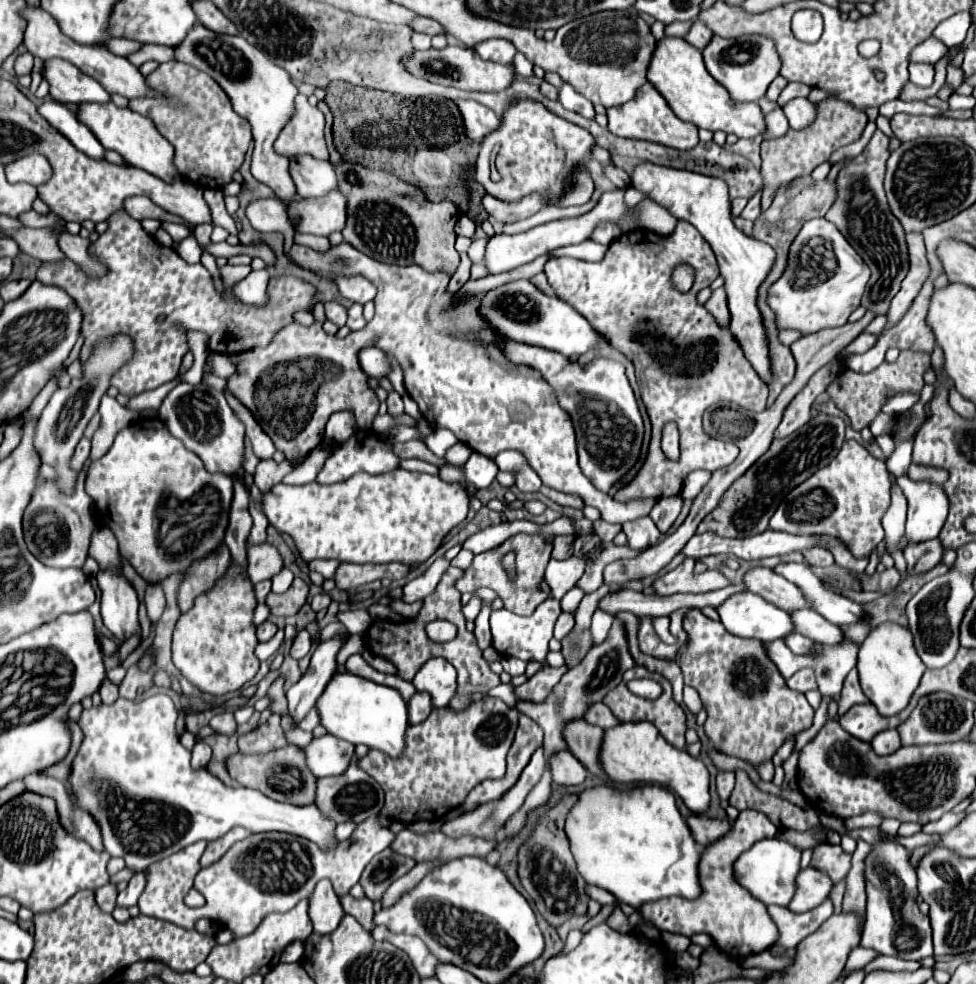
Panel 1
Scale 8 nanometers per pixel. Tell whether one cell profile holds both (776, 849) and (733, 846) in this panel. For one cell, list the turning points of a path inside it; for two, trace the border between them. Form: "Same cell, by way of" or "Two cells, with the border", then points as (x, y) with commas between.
Two cells, with the border (767, 907), (759, 900), (756, 900), (748, 890), (742, 888), (742, 885), (734, 880), (733, 865), (738, 856), (752, 848), (756, 842), (776, 837)

